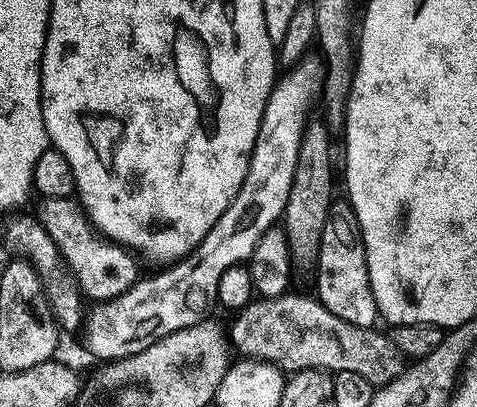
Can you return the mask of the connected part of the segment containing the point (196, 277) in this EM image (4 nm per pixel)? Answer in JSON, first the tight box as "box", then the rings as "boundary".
{"box":[85,61,324,360],"boundary":[[[307,61],[296,62],[286,71],[287,76],[280,77],[271,89],[261,116],[261,128],[257,128],[257,140],[251,149],[245,180],[229,208],[225,208],[217,224],[209,228],[205,240],[201,240],[195,250],[178,262],[160,269],[163,270],[160,274],[152,278],[140,277],[121,296],[92,305],[92,310],[90,307],[85,322],[87,350],[93,357],[99,358],[95,360],[133,356],[181,328],[204,321],[210,315],[207,313],[211,305],[216,305],[218,284],[225,270],[246,263],[266,230],[282,219],[283,209],[289,200],[303,129],[309,121],[307,105],[323,85],[324,67],[318,61]]]}

